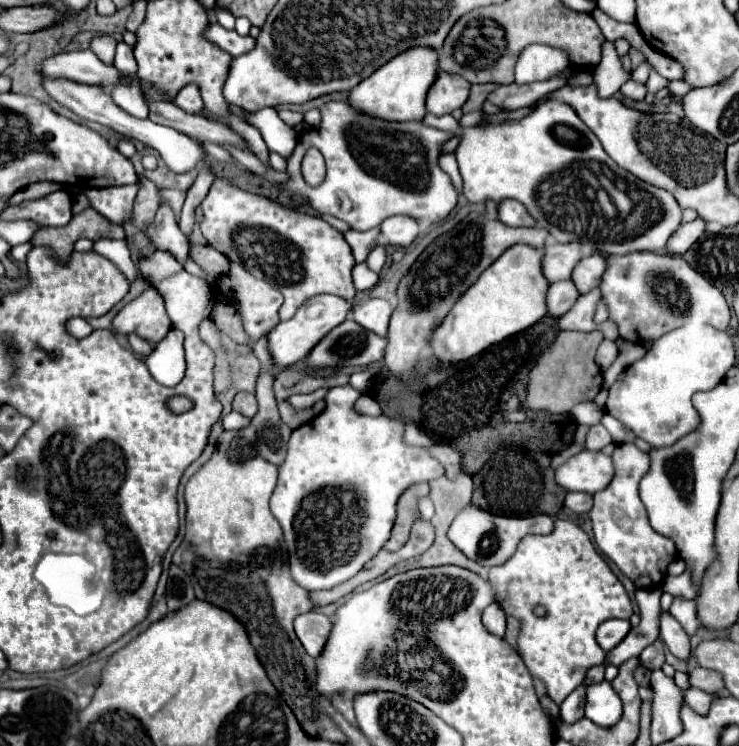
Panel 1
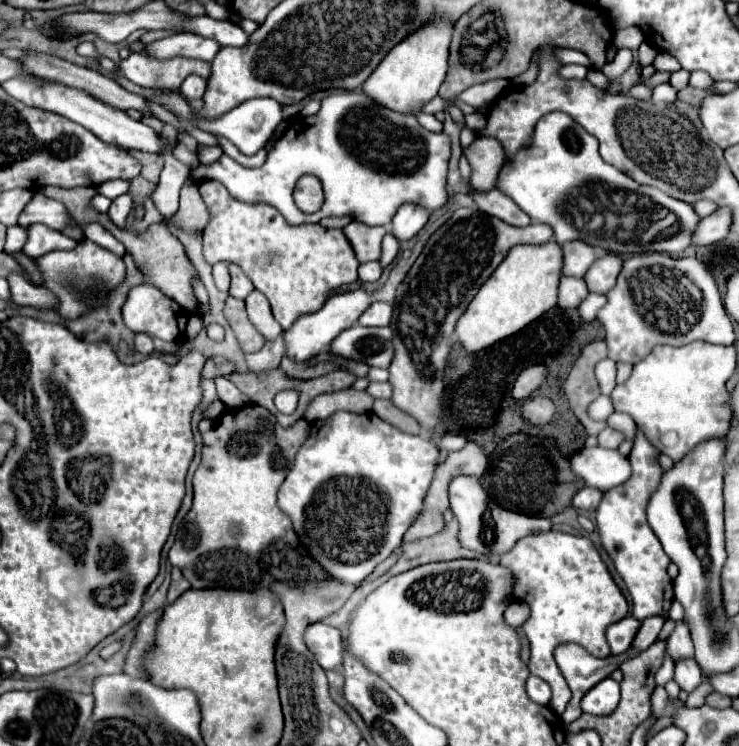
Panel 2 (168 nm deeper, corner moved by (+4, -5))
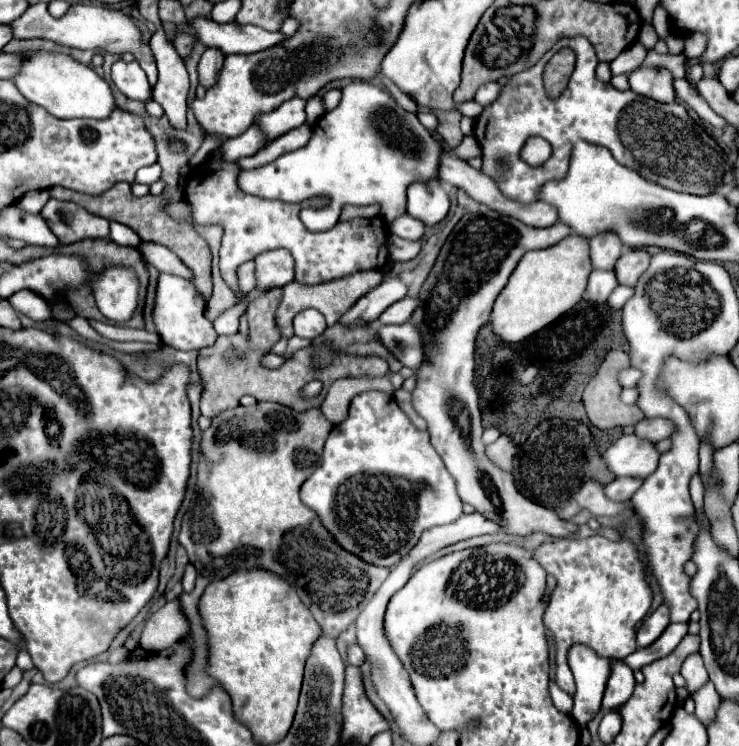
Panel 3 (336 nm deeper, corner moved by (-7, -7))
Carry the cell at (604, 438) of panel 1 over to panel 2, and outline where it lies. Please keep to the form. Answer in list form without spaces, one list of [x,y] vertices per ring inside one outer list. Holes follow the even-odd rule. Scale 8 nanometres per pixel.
[[[609,426],[599,434],[599,444],[605,448],[619,448],[619,444],[623,440],[625,440],[625,436],[621,432],[617,432],[615,428],[609,428]]]

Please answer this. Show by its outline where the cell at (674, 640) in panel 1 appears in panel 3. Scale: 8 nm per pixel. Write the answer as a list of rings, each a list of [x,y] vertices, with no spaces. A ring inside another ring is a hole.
[[[706,682],[700,690],[696,690],[692,694],[692,698],[696,702],[696,716],[698,716],[698,720],[702,724],[708,724],[708,720],[712,720],[716,708],[718,708],[718,704],[722,702],[722,698],[718,696],[714,684],[712,682]]]

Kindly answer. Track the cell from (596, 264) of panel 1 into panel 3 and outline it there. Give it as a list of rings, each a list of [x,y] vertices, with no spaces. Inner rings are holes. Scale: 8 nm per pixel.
[[[628,250],[628,252],[624,252],[616,260],[616,266],[614,266],[618,284],[634,286],[636,280],[640,278],[640,274],[648,268],[648,260],[650,260],[650,254],[646,250]]]

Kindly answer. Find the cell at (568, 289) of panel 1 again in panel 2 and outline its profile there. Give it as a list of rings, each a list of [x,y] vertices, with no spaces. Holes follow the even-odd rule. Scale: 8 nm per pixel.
[[[561,278],[561,284],[559,284],[559,306],[563,310],[569,310],[569,308],[577,308],[585,296],[589,294],[589,288],[585,286],[585,280],[583,278]]]

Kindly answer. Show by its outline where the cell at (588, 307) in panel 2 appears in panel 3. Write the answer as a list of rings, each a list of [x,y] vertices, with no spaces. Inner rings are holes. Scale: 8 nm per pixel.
[[[618,286],[610,296],[608,296],[608,306],[614,308],[614,310],[620,310],[626,300],[632,296],[632,288],[624,288],[624,286]]]

